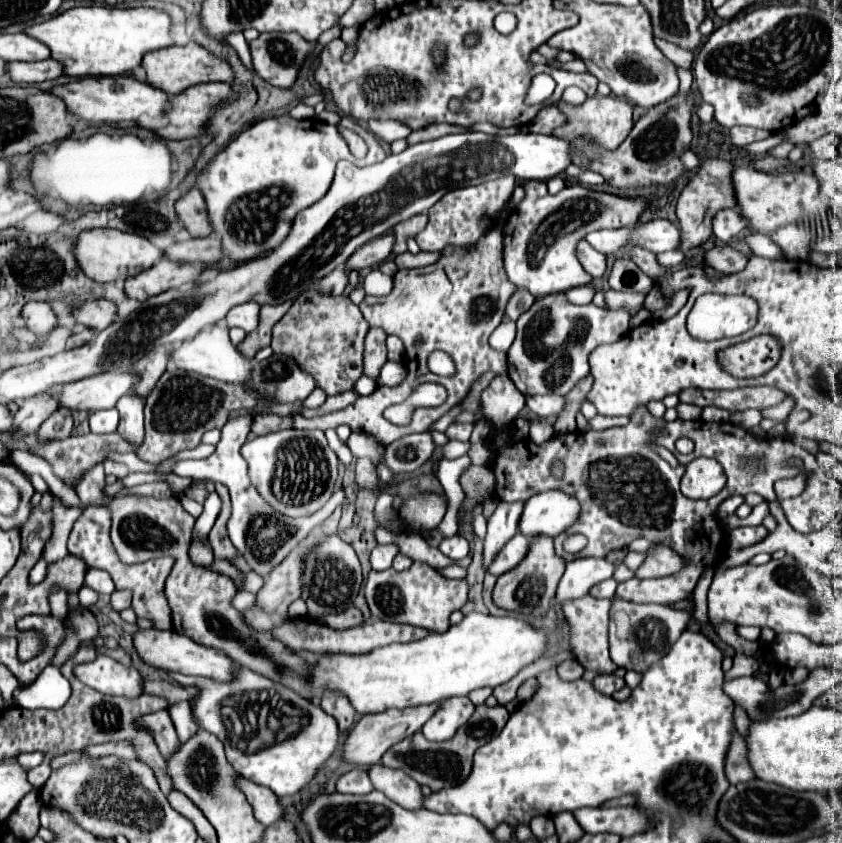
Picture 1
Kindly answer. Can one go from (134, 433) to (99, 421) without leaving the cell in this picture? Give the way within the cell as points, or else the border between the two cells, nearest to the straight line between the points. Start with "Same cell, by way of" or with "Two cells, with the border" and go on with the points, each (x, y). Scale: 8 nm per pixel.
Two cells, with the border (115, 407), (116, 410), (118, 410), (119, 412), (119, 424), (117, 427), (117, 432)

